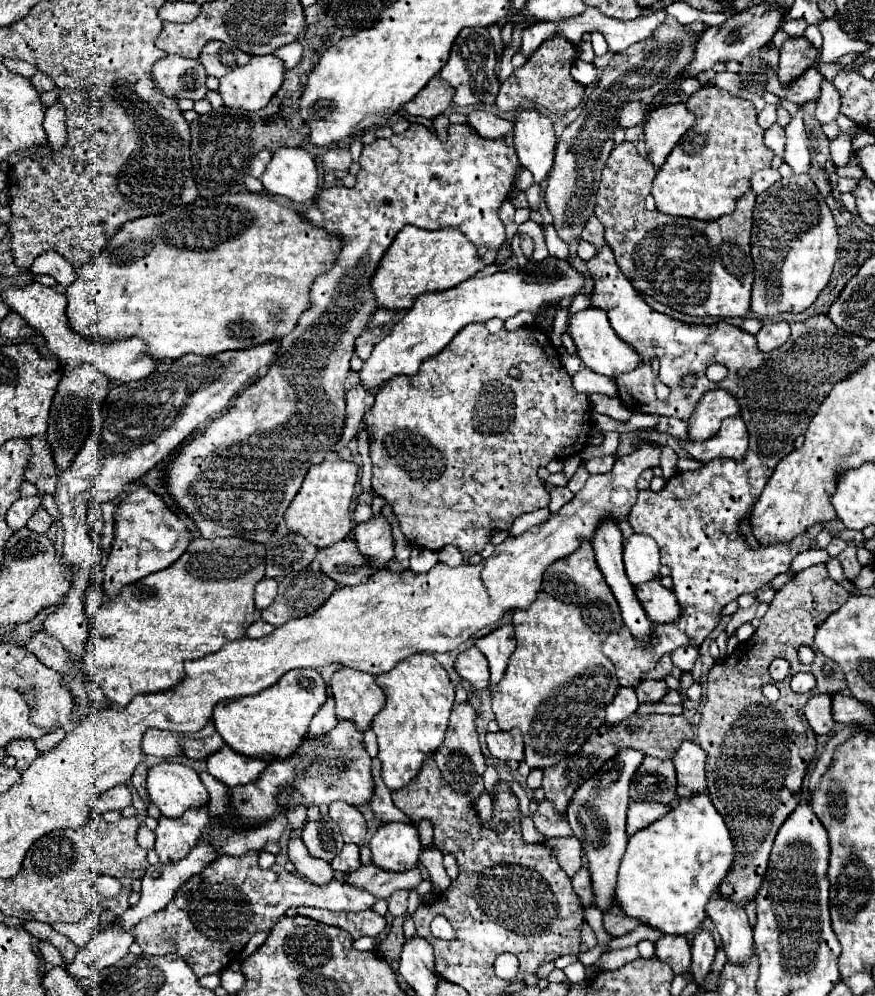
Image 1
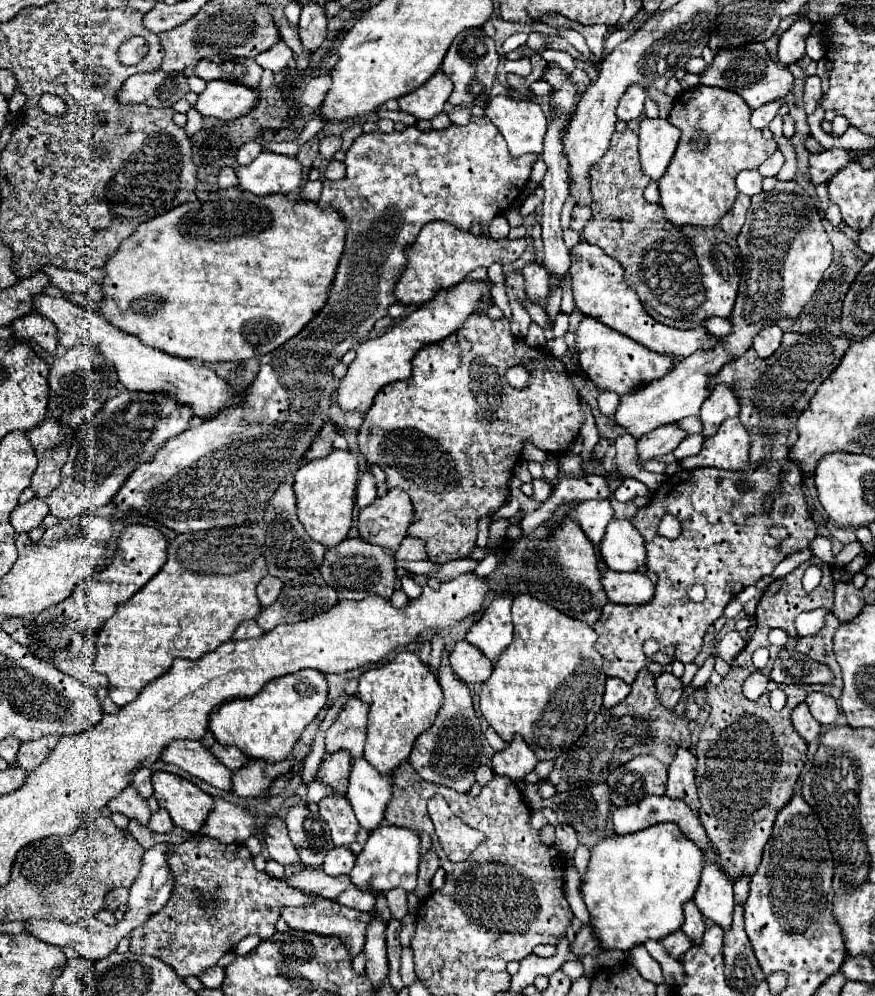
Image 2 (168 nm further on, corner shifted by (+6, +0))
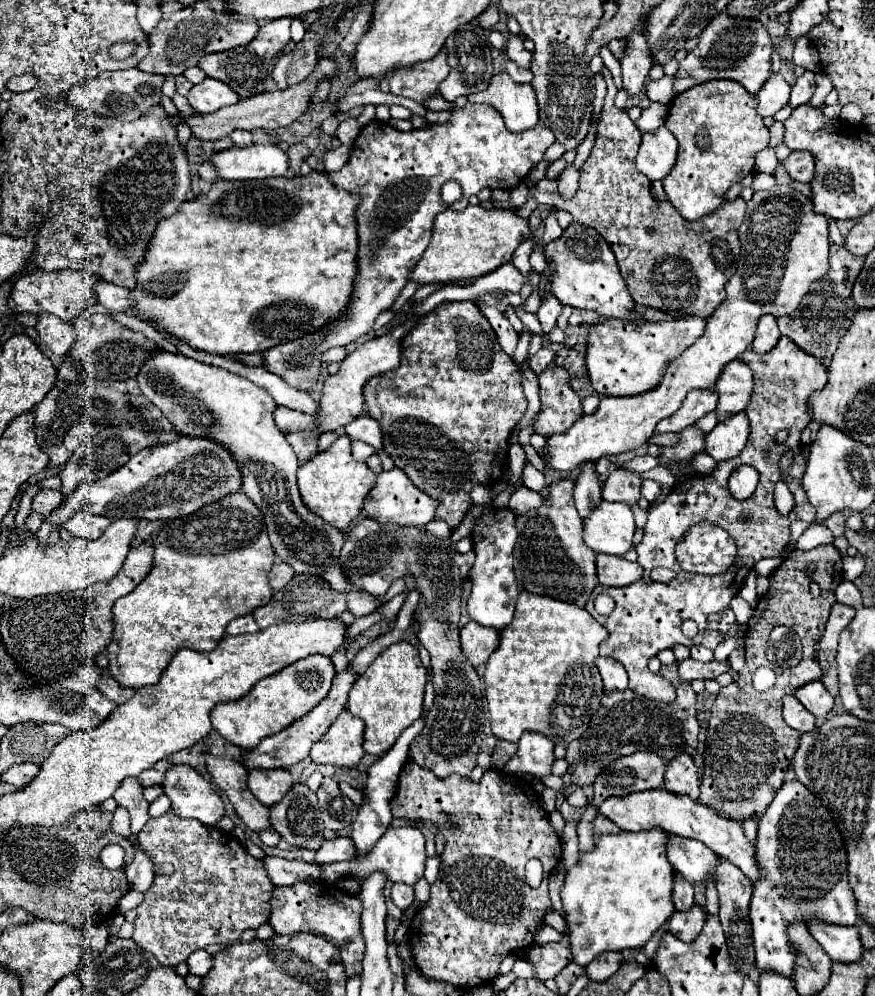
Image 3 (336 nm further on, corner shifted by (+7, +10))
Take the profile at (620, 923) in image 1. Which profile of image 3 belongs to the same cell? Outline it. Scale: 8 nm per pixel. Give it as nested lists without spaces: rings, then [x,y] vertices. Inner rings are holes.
[[[564,932],[558,942],[550,942],[544,946],[530,946],[526,950],[526,958],[536,966],[536,976],[540,980],[554,978],[572,960],[568,932]]]

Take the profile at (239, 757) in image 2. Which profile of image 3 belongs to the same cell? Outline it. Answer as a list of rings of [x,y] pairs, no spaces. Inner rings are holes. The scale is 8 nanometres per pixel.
[[[346,668],[340,674],[336,674],[328,696],[316,708],[312,708],[306,716],[296,720],[294,724],[290,724],[286,730],[264,738],[256,748],[252,748],[244,756],[240,756],[240,762],[248,770],[252,770],[252,768],[288,768],[288,766],[304,760],[308,756],[312,744],[316,740],[320,740],[320,736],[324,736],[324,732],[330,728],[330,724],[336,720],[336,716],[344,710],[344,706],[348,702],[348,692],[350,692],[350,686],[354,684],[354,680],[356,680],[356,676],[354,676],[354,672],[350,668]]]

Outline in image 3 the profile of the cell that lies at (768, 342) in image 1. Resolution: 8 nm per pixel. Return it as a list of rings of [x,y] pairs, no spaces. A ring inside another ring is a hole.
[[[760,316],[758,326],[756,326],[756,336],[752,342],[754,352],[758,352],[758,354],[770,352],[776,346],[778,338],[780,338],[780,332],[776,326],[776,318],[774,316]]]

